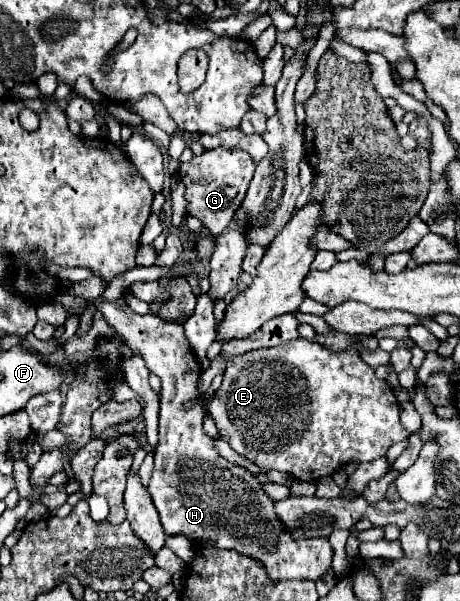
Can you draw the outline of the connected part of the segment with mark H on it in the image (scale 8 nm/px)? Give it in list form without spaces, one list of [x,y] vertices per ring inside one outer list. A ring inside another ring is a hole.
[[[88,298],[88,302],[94,304],[96,310],[100,310],[100,312],[104,314],[106,322],[126,340],[126,344],[128,344],[132,350],[138,350],[138,352],[142,354],[142,358],[144,358],[148,370],[150,370],[152,374],[156,374],[156,376],[162,380],[160,424],[158,424],[158,436],[160,436],[160,438],[158,438],[158,446],[156,446],[156,452],[154,452],[154,472],[152,472],[152,478],[150,478],[150,484],[148,484],[148,492],[152,494],[152,500],[154,500],[156,510],[158,510],[158,514],[160,514],[160,520],[162,520],[162,526],[164,526],[164,530],[166,530],[166,536],[182,534],[182,536],[186,536],[190,542],[200,542],[200,544],[212,542],[212,546],[216,546],[216,548],[226,548],[226,550],[234,550],[234,552],[238,552],[238,554],[242,554],[242,556],[250,556],[250,558],[254,558],[254,560],[266,570],[266,574],[268,574],[270,580],[318,580],[320,576],[324,576],[324,574],[328,572],[328,568],[330,568],[330,564],[332,564],[332,556],[334,556],[334,550],[332,550],[328,538],[316,538],[316,540],[314,540],[314,538],[300,538],[300,540],[298,540],[298,538],[294,538],[290,532],[284,532],[286,526],[280,522],[280,518],[278,518],[278,514],[276,514],[276,510],[274,510],[274,500],[262,490],[262,484],[258,482],[258,478],[256,478],[254,474],[252,474],[252,478],[248,478],[248,470],[246,470],[246,468],[240,468],[240,466],[236,466],[236,464],[230,464],[226,458],[222,458],[222,456],[218,454],[216,446],[214,446],[214,440],[212,440],[210,436],[204,434],[204,430],[202,430],[202,418],[204,418],[204,408],[202,408],[202,404],[194,404],[192,410],[184,410],[184,404],[186,404],[186,402],[198,398],[196,384],[198,384],[198,378],[200,378],[200,364],[198,364],[196,356],[192,354],[192,350],[190,350],[190,346],[188,346],[188,340],[186,340],[186,336],[184,336],[182,324],[166,322],[166,320],[162,320],[160,316],[154,316],[154,314],[144,314],[144,316],[140,316],[140,314],[136,314],[134,310],[130,310],[122,298],[116,300],[116,302],[104,302],[102,298]]]

